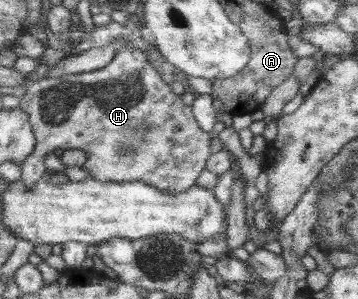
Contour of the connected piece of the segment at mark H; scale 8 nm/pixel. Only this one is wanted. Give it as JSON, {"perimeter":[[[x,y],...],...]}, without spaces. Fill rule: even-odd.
{"perimeter":[[[122,44],[119,46],[116,53],[114,53],[114,57],[110,59],[110,62],[106,66],[100,68],[100,70],[91,70],[90,72],[83,73],[81,76],[79,74],[67,74],[58,78],[46,76],[43,79],[34,81],[26,88],[18,107],[26,110],[30,114],[30,122],[37,140],[34,152],[28,155],[28,158],[23,161],[21,166],[20,180],[28,187],[35,186],[36,183],[45,179],[48,170],[44,167],[44,156],[50,154],[50,152],[54,152],[56,148],[61,148],[64,152],[70,149],[78,149],[86,152],[86,162],[84,162],[82,167],[88,172],[90,179],[100,182],[142,182],[160,190],[166,190],[168,193],[186,191],[188,187],[193,186],[196,177],[198,177],[198,173],[200,173],[206,164],[206,157],[210,155],[209,142],[211,139],[206,132],[198,128],[196,121],[192,118],[190,106],[186,106],[180,100],[180,96],[172,93],[166,82],[162,82],[160,74],[147,61],[145,52],[133,48],[131,44]]]}

